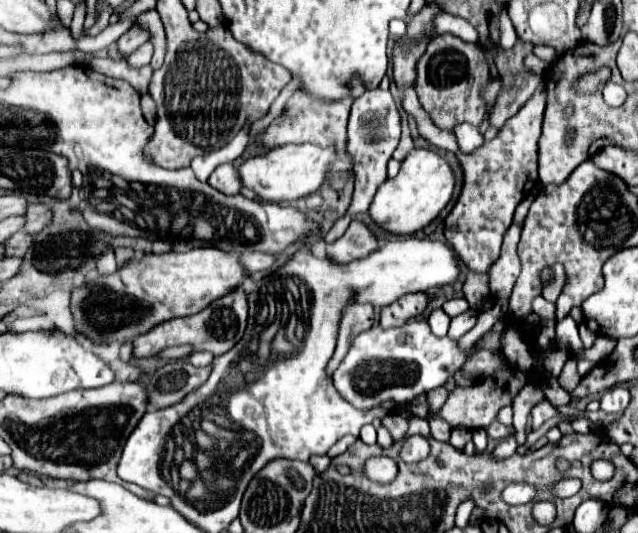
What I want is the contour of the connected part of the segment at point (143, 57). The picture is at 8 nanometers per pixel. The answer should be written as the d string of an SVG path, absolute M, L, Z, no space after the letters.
M145 42L139 50L135 50L135 52L127 58L127 62L129 62L129 66L133 66L133 68L141 68L141 66L149 64L151 56L153 56L153 46L151 46L151 42Z

